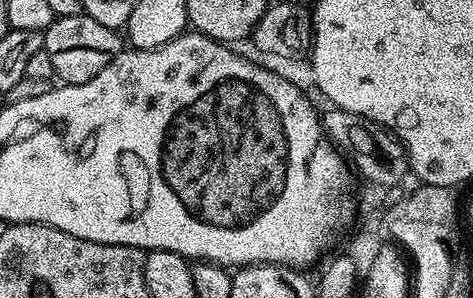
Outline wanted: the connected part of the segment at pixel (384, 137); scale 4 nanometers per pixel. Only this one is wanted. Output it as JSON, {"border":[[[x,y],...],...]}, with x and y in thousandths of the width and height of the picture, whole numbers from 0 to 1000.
{"border":[[[691,362],[691,372],[685,366],[679,406],[691,460],[708,480],[736,547],[746,550],[748,581],[757,594],[761,584],[772,607],[786,611],[786,628],[841,628],[850,597],[865,577],[860,493],[818,426],[715,362]]]}

